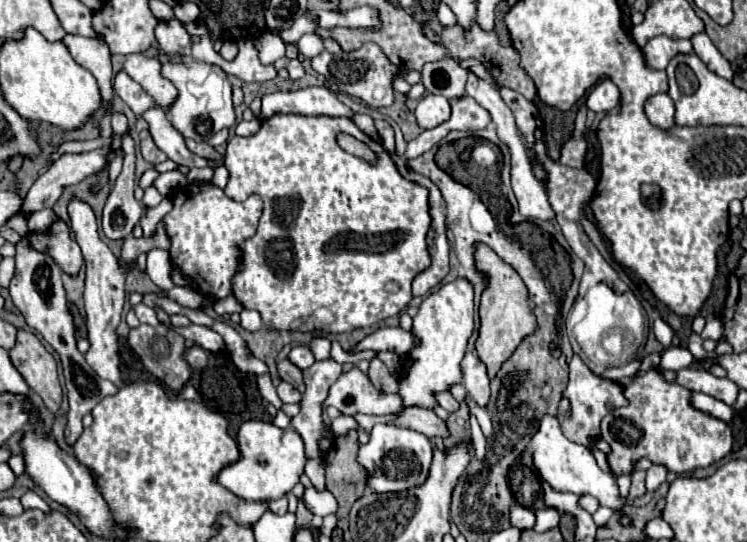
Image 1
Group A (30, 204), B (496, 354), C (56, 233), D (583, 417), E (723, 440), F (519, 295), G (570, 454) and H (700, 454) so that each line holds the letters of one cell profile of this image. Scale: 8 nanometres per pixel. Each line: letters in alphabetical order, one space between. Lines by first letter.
A
B F
C
D
E H
G

